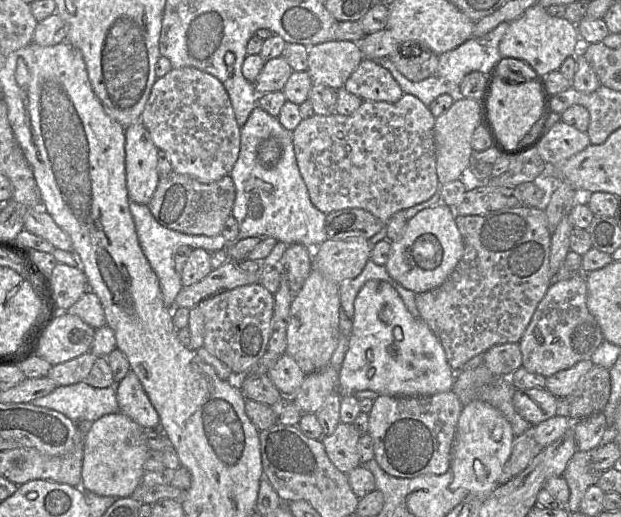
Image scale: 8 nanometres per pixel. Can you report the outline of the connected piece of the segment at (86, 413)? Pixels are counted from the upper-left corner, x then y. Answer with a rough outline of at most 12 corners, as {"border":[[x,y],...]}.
{"border":[[58,386],[31,404],[76,424],[120,412],[115,386]]}

